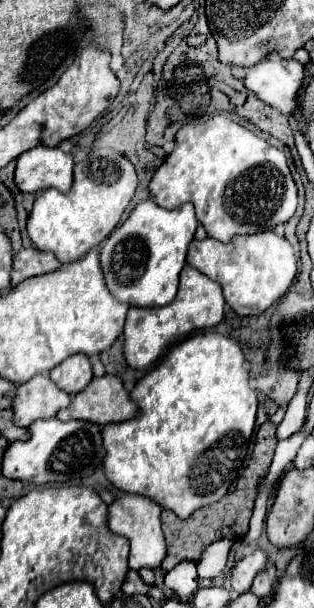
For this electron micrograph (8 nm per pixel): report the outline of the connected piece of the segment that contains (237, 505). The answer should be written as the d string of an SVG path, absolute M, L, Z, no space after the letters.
M272 422L262 424L260 430L256 432L254 452L252 452L250 464L244 470L242 478L238 480L234 494L226 494L222 500L218 500L218 502L214 502L214 504L210 504L206 508L200 508L188 520L178 518L170 510L162 512L162 530L164 530L166 542L168 542L168 556L162 562L164 572L170 572L180 562L198 562L202 552L206 550L206 546L210 546L216 540L228 538L228 540L236 542L248 532L248 520L252 516L252 506L254 506L254 498L256 498L256 492L258 492L258 484L260 484L264 472L270 468L276 444L278 444L278 440L276 440L276 424L272 424Z

